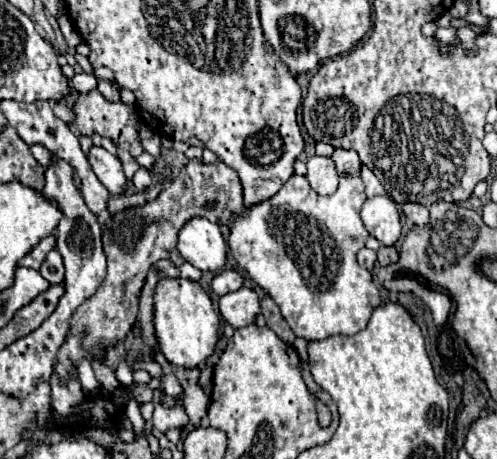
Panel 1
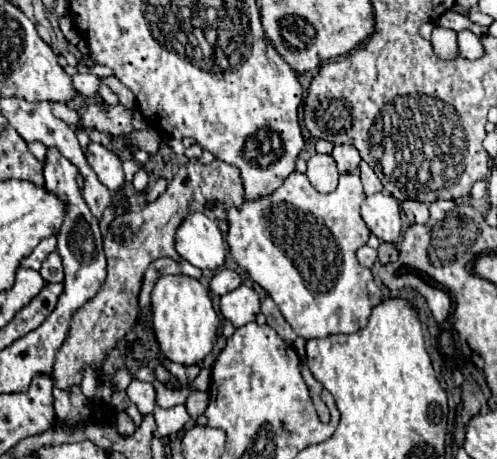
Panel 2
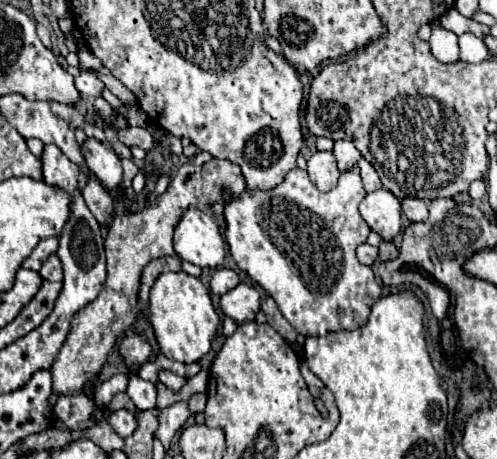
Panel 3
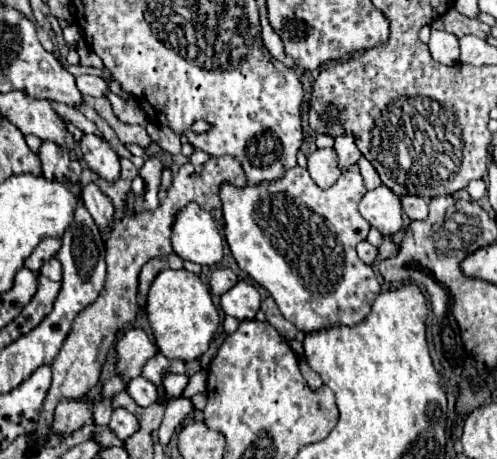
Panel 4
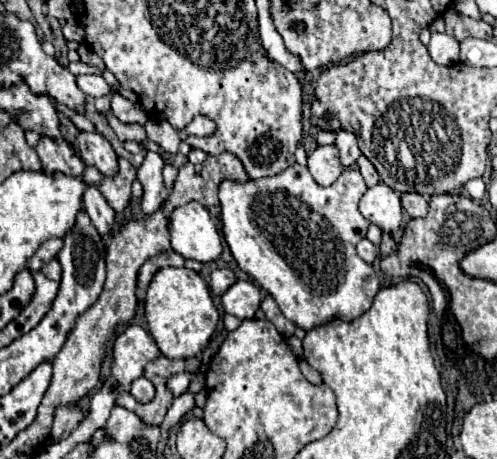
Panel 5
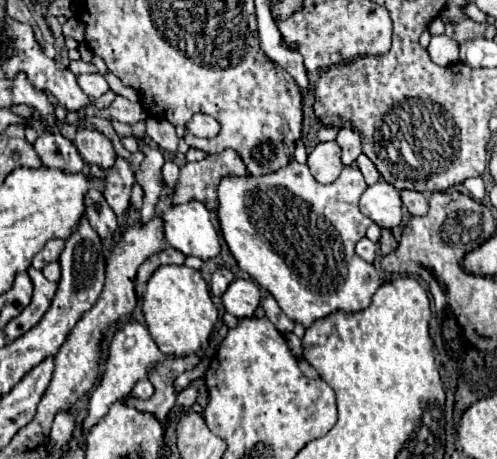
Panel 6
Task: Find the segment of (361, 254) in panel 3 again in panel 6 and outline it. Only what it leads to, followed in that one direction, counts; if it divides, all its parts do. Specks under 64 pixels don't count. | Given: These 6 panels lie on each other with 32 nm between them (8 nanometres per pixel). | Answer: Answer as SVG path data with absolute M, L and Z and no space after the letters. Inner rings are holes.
M362 238L362 240L356 244L356 254L358 254L362 260L366 260L366 262L374 262L376 252L378 252L378 244L370 242L368 238Z

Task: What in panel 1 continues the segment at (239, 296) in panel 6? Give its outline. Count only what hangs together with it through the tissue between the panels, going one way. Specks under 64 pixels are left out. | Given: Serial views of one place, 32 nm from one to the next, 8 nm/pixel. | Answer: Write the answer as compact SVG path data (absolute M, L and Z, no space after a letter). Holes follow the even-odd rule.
M240 288L220 298L220 314L234 330L254 324L260 312L260 300L250 288Z

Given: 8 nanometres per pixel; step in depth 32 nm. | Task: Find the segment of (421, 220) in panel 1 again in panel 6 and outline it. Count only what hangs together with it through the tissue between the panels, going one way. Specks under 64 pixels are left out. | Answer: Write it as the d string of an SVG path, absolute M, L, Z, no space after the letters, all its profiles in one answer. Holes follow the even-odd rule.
M400 192L402 194L402 204L410 212L410 216L424 216L428 212L428 200L422 192Z

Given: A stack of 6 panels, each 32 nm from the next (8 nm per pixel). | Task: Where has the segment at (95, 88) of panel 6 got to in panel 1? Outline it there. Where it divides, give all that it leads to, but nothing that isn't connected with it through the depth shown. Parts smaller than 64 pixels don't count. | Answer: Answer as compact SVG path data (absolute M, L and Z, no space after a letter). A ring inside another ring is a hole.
M76 74L74 78L72 78L72 88L76 90L76 92L90 92L92 88L96 88L96 78L94 76L90 76L90 74Z

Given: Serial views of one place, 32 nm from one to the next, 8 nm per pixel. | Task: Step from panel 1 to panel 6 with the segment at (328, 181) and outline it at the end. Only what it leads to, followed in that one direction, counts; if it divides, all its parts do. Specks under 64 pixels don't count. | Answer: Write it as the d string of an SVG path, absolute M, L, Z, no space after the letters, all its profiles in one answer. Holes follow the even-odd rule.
M324 142L318 144L310 154L308 154L308 168L312 176L320 184L332 184L340 172L342 172L342 162L340 162L340 148L336 142Z

